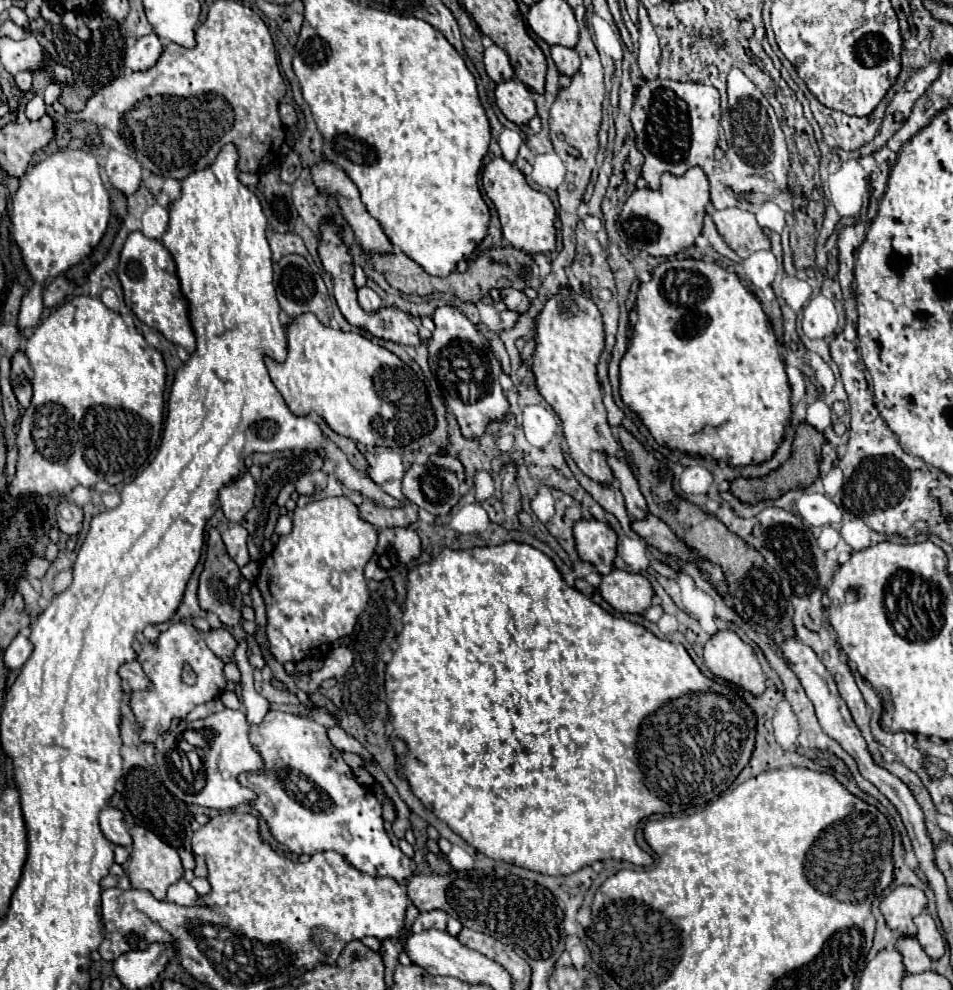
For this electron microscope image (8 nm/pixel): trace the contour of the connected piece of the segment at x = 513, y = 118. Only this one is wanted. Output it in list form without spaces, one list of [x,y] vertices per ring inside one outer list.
[[[512,78],[510,82],[500,82],[496,86],[496,106],[514,124],[528,124],[536,116],[536,104],[524,82]]]

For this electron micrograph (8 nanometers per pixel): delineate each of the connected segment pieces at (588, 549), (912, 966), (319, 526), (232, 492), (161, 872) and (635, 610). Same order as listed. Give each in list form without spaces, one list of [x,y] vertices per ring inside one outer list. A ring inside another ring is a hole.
[[[596,518],[580,520],[574,526],[574,538],[582,560],[594,566],[604,564],[608,568],[614,564],[618,536],[606,522],[600,522]]]
[[[900,938],[898,940],[898,950],[904,958],[904,966],[906,972],[910,974],[920,974],[920,972],[928,972],[932,968],[932,960],[928,958],[928,954],[922,950],[920,942],[916,938]]]
[[[346,496],[324,498],[294,510],[292,532],[288,536],[280,536],[278,546],[264,560],[260,576],[256,578],[256,586],[266,602],[268,646],[278,662],[300,662],[308,656],[325,658],[330,653],[327,650],[330,650],[332,642],[352,634],[358,614],[362,614],[370,598],[364,566],[374,554],[376,538],[376,528],[360,518],[358,506]]]
[[[250,472],[226,484],[220,490],[220,506],[224,510],[224,516],[230,522],[240,522],[246,516],[246,512],[254,506],[254,496],[256,496],[256,484]]]
[[[134,826],[130,830],[130,834],[132,834],[132,840],[134,840],[134,846],[132,846],[132,854],[130,854],[130,860],[128,860],[128,872],[126,874],[132,882],[132,888],[148,890],[148,892],[152,892],[154,898],[164,900],[168,886],[178,882],[184,874],[184,866],[180,862],[176,848],[162,842],[154,832],[150,832],[142,826]]]
[[[618,568],[602,576],[598,590],[602,598],[622,614],[642,614],[654,598],[648,578]]]

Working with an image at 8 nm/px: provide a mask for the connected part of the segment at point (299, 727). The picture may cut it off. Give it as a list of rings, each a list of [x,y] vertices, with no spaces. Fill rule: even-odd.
[[[268,712],[260,724],[262,734],[262,744],[256,746],[256,750],[264,758],[264,770],[246,772],[238,776],[238,781],[243,786],[252,789],[258,798],[252,804],[262,818],[268,822],[274,838],[284,850],[290,850],[294,854],[316,854],[322,850],[334,850],[342,854],[350,866],[354,866],[360,872],[366,872],[370,876],[390,876],[398,880],[400,884],[406,884],[406,878],[412,876],[414,872],[414,862],[402,854],[400,848],[390,844],[390,838],[384,830],[384,818],[382,818],[382,804],[376,800],[372,790],[366,790],[362,784],[356,782],[352,770],[342,758],[342,752],[332,746],[332,742],[326,736],[326,728],[316,722],[312,716],[296,716],[288,712]],[[268,772],[278,780],[278,786],[270,784],[266,788],[260,788],[258,782],[268,778]]]

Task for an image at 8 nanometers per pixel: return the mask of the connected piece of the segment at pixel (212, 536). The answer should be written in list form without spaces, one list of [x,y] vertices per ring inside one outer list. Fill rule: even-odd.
[[[210,528],[208,532],[208,548],[206,548],[206,564],[200,574],[200,588],[198,588],[198,600],[202,610],[214,612],[224,626],[236,626],[242,618],[242,592],[238,590],[238,578],[240,570],[234,564],[234,560],[228,556],[226,546],[218,534],[216,528]]]

